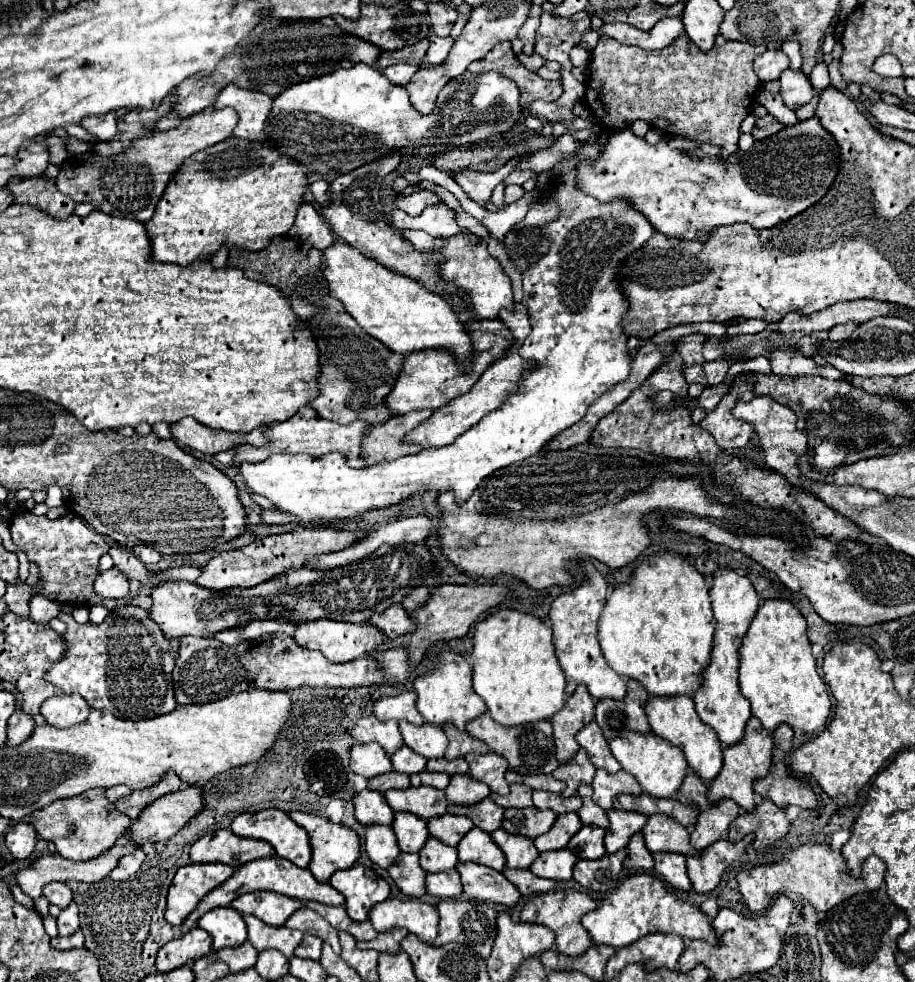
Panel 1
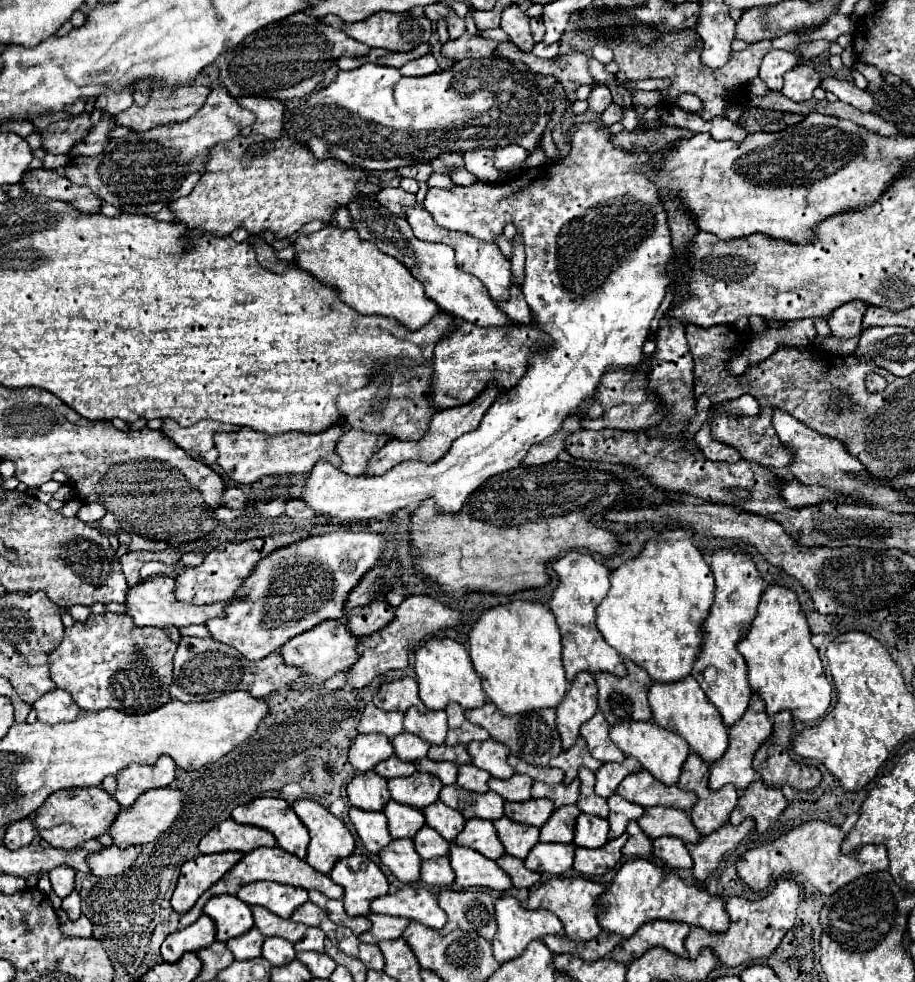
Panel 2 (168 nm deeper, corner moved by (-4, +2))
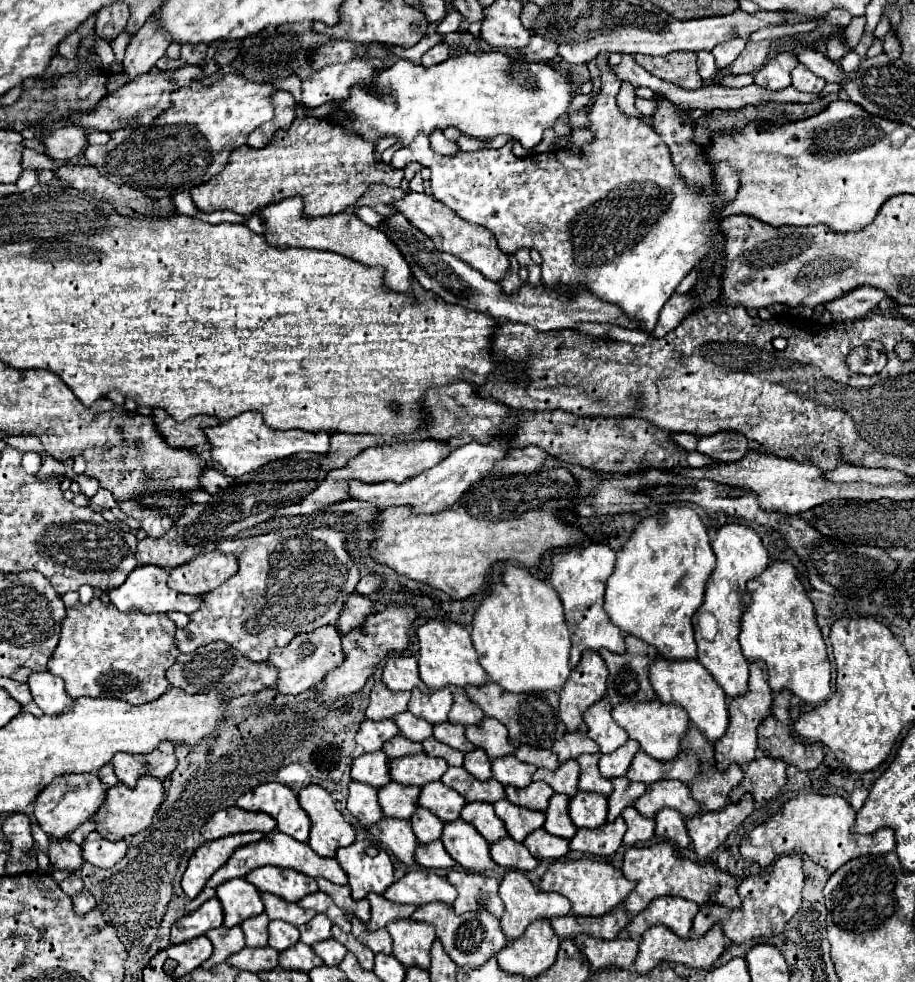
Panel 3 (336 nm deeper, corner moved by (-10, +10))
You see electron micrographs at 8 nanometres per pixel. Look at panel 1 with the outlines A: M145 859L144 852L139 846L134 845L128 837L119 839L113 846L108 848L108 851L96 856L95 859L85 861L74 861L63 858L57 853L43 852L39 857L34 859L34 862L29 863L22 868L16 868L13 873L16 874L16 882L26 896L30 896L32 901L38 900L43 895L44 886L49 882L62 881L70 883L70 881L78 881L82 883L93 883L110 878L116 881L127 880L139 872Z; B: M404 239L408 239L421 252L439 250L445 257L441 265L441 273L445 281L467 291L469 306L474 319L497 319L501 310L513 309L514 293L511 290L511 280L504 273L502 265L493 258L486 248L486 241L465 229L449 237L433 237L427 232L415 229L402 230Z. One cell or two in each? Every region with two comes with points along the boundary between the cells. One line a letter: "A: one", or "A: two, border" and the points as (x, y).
A: two, border (139, 848), (123, 855), (107, 874), (108, 876)
B: one

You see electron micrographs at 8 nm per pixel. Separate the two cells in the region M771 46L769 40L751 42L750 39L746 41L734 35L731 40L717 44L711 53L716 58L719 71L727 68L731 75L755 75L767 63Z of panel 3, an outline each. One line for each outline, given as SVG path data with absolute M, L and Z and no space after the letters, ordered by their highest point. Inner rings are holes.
M734 35L731 40L717 44L711 50L712 55L716 58L717 69L720 71L727 68L727 66L731 66L736 58L738 58L738 55L741 54L742 50L744 50L745 45L746 40L739 38L737 35Z
M747 40L744 50L731 66L727 66L727 70L731 75L755 75L756 71L767 63L771 46L772 42L769 40L762 40L762 42Z

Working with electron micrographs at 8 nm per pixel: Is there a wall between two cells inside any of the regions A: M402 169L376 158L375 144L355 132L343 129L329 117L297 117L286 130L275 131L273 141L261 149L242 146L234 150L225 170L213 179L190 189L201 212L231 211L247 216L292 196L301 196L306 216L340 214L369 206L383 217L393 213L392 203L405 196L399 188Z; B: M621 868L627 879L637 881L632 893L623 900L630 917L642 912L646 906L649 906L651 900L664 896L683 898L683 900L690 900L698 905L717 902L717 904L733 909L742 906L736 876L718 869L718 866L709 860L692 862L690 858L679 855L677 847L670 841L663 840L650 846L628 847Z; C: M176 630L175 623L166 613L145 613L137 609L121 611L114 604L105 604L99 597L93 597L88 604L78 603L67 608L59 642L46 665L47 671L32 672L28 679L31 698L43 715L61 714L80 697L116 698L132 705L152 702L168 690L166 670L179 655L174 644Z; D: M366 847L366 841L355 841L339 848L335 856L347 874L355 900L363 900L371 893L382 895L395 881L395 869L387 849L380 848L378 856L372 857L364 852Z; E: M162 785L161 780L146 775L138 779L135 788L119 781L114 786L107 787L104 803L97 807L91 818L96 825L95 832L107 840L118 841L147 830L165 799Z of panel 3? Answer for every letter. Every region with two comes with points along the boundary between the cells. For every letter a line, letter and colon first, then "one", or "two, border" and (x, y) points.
A: two, border (398, 187), (389, 187), (385, 184), (371, 184), (355, 202), (354, 208)
B: one
C: two, border (47, 671), (57, 675), (62, 680), (65, 691), (73, 699)
D: one
E: one

